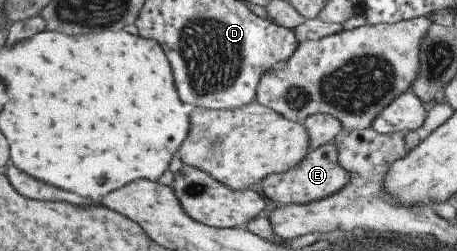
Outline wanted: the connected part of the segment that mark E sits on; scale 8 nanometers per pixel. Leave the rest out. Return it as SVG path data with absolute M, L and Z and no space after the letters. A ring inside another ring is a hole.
M333 142L310 149L307 155L292 168L279 174L270 174L263 177L256 188L263 197L268 197L278 206L305 204L328 197L341 190L347 184L349 178L348 172L338 165L334 151L335 145Z

